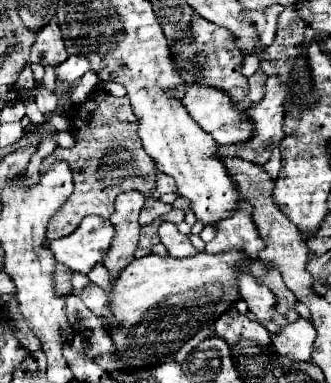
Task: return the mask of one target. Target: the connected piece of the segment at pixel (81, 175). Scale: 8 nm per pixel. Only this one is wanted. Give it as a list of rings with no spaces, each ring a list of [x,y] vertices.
[[[103,90],[93,92],[83,104],[73,108],[71,126],[77,146],[71,149],[57,148],[43,159],[40,166],[40,173],[43,173],[57,160],[65,160],[73,168],[75,182],[75,196],[69,196],[59,212],[55,212],[49,220],[47,238],[63,238],[71,234],[81,220],[91,214],[109,218],[113,214],[113,200],[119,192],[135,188],[149,198],[155,190],[155,162],[147,156],[137,136],[137,118],[127,96],[115,98]]]

